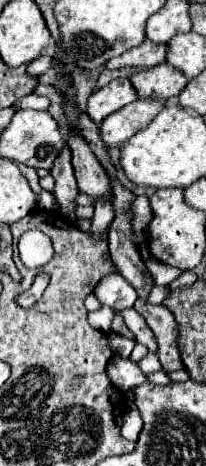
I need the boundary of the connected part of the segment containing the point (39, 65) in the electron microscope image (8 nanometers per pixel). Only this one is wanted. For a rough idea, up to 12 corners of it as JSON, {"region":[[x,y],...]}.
{"region":[[38,56],[28,64],[28,74],[42,76],[50,66],[50,56]]}

